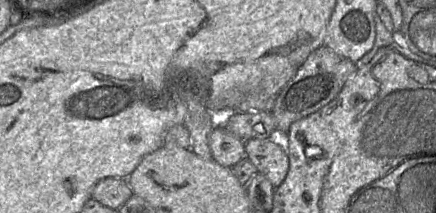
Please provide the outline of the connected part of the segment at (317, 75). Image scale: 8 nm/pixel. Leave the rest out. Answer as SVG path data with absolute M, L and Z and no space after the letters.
M320 46L314 50L298 68L295 75L287 82L276 96L270 113L275 119L275 130L287 132L291 124L297 120L315 113L336 98L346 81L355 74L358 66L356 63L338 55L327 46Z

